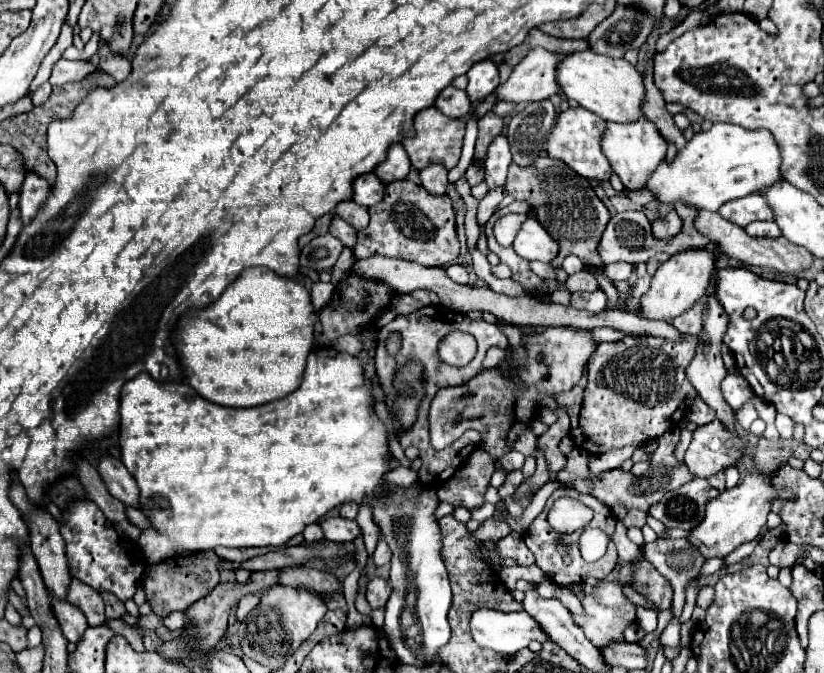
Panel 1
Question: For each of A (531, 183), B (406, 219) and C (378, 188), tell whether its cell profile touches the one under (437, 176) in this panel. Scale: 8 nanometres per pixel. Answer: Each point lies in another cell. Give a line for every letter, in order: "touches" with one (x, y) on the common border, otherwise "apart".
A: apart
B: touches (429, 192)
C: apart

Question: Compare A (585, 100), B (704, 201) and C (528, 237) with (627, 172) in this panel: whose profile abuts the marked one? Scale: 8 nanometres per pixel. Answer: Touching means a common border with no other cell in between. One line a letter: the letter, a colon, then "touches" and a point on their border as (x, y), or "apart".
A: touches (625, 122)
B: touches (654, 171)
C: apart

